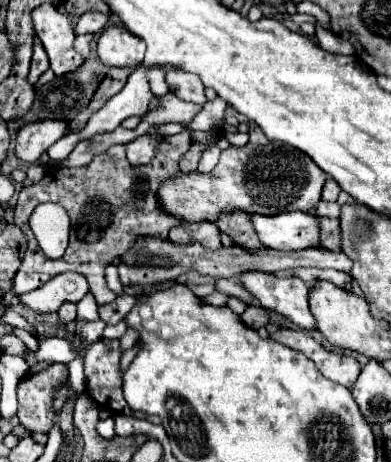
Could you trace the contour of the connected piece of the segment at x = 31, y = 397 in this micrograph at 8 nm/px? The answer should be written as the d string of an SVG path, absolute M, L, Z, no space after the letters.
M54 364L50 366L48 370L42 370L38 374L34 374L32 378L24 378L20 384L18 384L18 418L20 418L20 424L26 428L26 430L38 430L38 432L44 432L48 434L52 424L58 422L60 428L62 428L62 434L66 440L72 440L74 438L74 424L72 424L72 410L74 410L74 398L68 400L68 404L64 404L62 412L54 412L52 410L52 396L56 392L56 388L60 388L60 382L64 382L64 376L66 374L66 366L64 364Z

